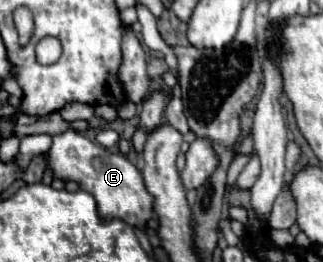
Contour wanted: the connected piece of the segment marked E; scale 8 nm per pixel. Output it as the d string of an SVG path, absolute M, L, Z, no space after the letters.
M67 127L63 133L53 137L53 145L47 151L51 155L51 163L47 163L57 179L77 181L81 191L91 193L99 203L99 213L107 219L107 215L115 215L117 219L127 219L127 223L145 227L145 221L153 215L153 197L143 185L139 169L125 159L123 155L115 155L99 143L89 141L77 129Z

